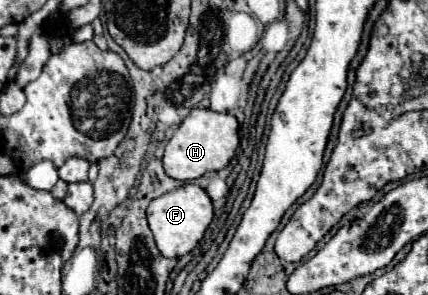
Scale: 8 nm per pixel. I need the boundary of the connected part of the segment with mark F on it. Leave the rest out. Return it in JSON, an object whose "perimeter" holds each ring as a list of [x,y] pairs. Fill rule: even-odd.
{"perimeter":[[[187,183],[175,191],[169,191],[153,199],[147,207],[147,221],[155,235],[157,249],[161,251],[163,257],[183,257],[185,253],[193,251],[193,247],[205,235],[211,219],[213,219],[213,203],[205,193],[205,189],[193,183]]]}

